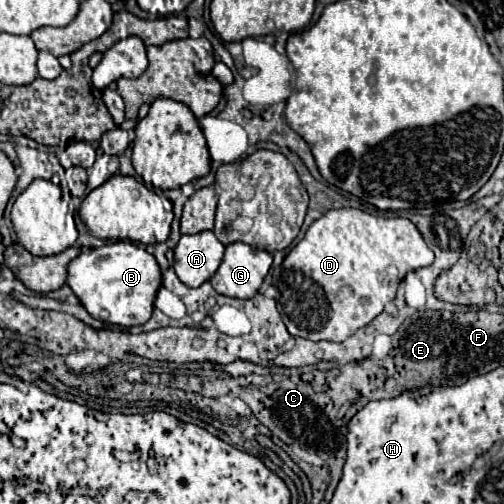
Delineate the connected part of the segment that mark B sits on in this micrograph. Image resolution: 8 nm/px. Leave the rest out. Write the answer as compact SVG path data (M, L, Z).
M115 241L99 249L83 249L81 255L69 263L67 285L91 317L119 327L133 327L143 325L153 313L155 295L161 287L161 269L157 259L141 245Z

